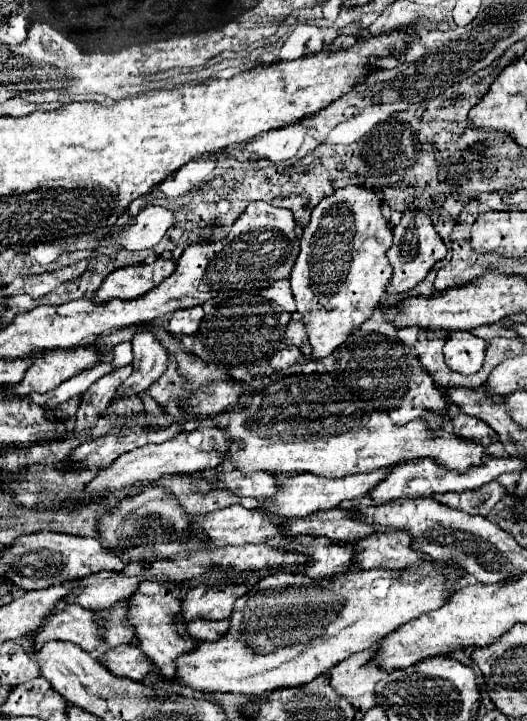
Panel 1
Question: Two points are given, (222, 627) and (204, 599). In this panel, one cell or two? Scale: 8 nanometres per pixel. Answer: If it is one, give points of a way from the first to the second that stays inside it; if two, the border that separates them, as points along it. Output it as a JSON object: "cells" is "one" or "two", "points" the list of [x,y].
{"cells":"two","points":[[187,624],[197,620],[221,621],[222,619],[228,619]]}

